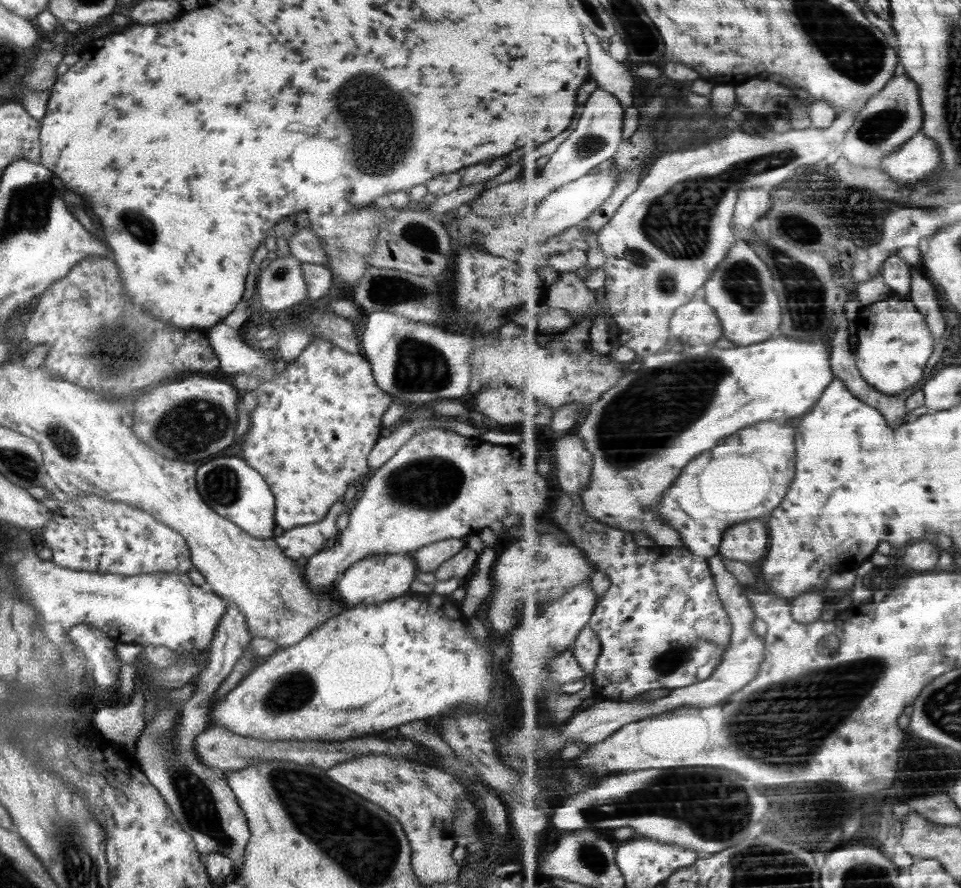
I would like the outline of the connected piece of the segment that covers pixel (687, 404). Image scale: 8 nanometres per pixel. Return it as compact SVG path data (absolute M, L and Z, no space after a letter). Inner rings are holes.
M778 336L778 338L772 338L770 342L762 342L762 344L758 344L758 346L740 346L740 348L728 348L728 350L720 350L720 348L716 348L716 350L712 350L710 354L706 354L706 356L698 356L698 358L694 358L694 360L676 360L676 362L662 364L662 358L660 358L660 364L658 364L658 360L656 360L656 364L654 364L654 366L650 366L650 361L648 360L648 362L646 362L646 366L644 366L642 370L638 370L638 372L634 372L634 374L628 374L628 376L626 376L626 378L624 378L618 386L614 386L614 390L610 390L610 394L606 394L606 398L602 398L602 402L598 402L598 406L594 406L594 410L592 410L592 412L590 412L590 416L586 418L586 424L584 424L584 426L582 426L582 424L578 424L578 434L584 438L586 446L588 446L590 451L594 453L595 460L592 486L590 486L590 490L586 490L586 494L584 494L586 508L590 510L590 514L592 514L596 520L600 520L600 522L604 522L604 524L618 526L618 528L632 530L632 532L646 532L646 534L648 534L648 536L646 536L646 538L648 538L648 542L656 547L664 548L665 546L686 546L687 542L684 536L682 536L682 532L680 530L676 530L674 526L670 526L670 522L664 522L664 520L662 520L662 514L658 514L658 501L662 501L662 499L666 497L666 492L669 492L670 487L674 485L674 482L678 480L678 477L682 476L682 473L686 470L686 466L688 466L690 462L696 461L701 454L704 454L704 452L708 452L709 450L712 450L712 448L720 446L724 440L726 440L726 436L732 436L732 434L740 432L740 430L742 430L742 428L746 428L746 426L752 426L752 424L758 424L758 422L766 422L766 420L792 420L792 418L803 418L817 405L817 402L821 400L822 395L826 392L826 389L828 389L835 381L835 377L836 374L834 374L833 371L833 346L832 343L830 343L830 337L824 337L824 339L820 339L820 341L806 341L806 339L792 338L792 336Z

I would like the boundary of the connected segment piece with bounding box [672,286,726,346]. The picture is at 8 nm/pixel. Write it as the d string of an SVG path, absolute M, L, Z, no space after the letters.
M706 287L698 289L694 300L678 309L674 315L673 334L698 346L702 342L716 342L725 334L725 325L718 311L706 300Z

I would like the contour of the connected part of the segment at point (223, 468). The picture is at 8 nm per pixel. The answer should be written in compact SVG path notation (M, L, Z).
M238 456L219 457L198 466L196 471L196 486L202 500L214 512L234 522L254 538L273 538L274 513L276 504L274 494L265 478L258 474L257 470L246 464L245 460Z

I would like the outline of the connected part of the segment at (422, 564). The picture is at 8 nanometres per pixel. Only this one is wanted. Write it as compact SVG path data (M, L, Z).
M449 538L424 546L418 551L414 551L410 556L420 572L433 573L442 562L449 560L466 546L465 538Z

